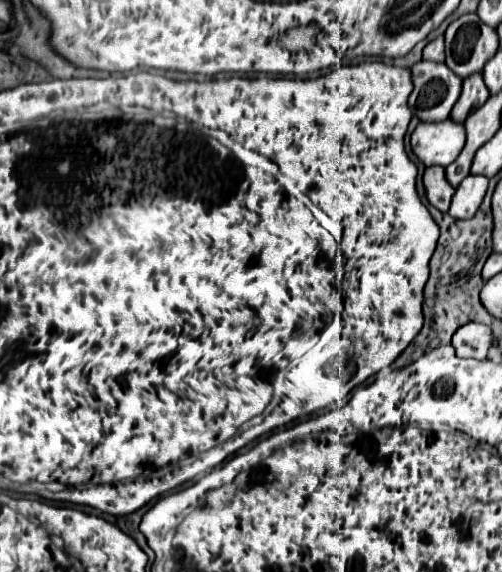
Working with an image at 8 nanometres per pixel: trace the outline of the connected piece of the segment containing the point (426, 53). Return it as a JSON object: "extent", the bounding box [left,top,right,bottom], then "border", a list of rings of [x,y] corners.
{"extent":[423,35,445,61],"border":[[[439,35],[437,39],[429,41],[423,49],[423,59],[429,59],[429,61],[443,61],[445,59],[445,45],[443,45],[443,35]]]}

